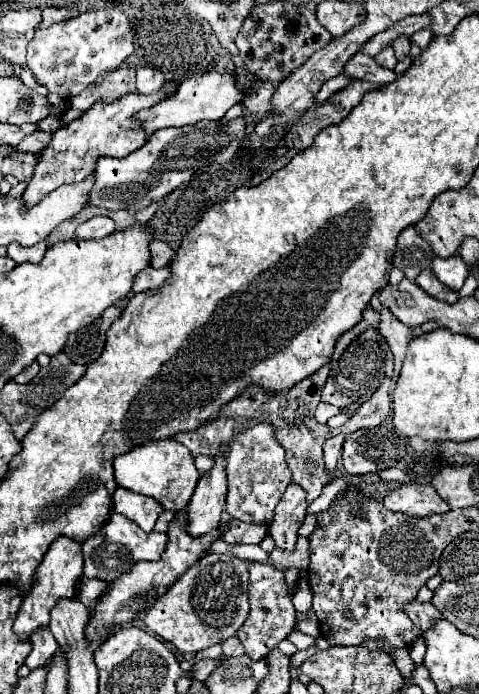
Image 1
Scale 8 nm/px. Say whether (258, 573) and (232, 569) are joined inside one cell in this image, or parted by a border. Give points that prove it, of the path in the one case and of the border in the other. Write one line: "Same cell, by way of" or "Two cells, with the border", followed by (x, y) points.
Two cells, with the border (237, 635), (239, 628), (243, 626), (245, 620), (247, 620), (247, 618), (249, 617), (250, 606), (248, 601), (248, 561)

